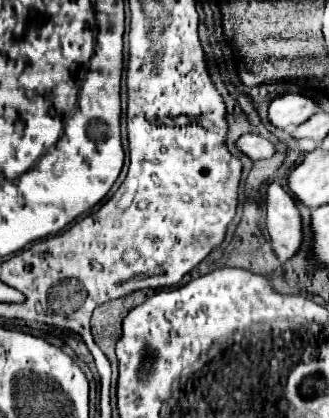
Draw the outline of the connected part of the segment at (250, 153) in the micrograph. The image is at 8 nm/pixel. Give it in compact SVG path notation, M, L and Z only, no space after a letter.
M251 133L243 135L237 141L237 149L251 159L269 159L275 153L275 145L269 139L261 135L251 135Z

